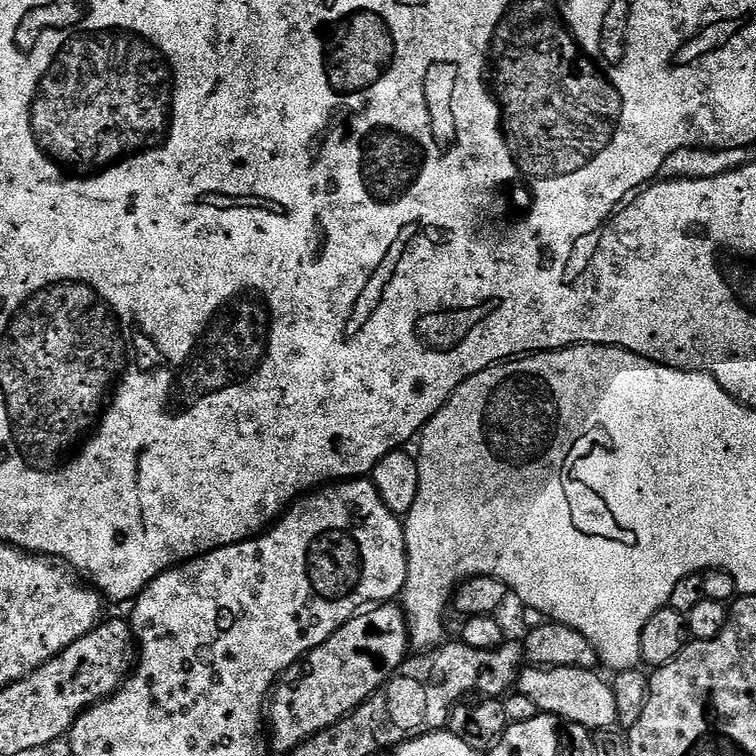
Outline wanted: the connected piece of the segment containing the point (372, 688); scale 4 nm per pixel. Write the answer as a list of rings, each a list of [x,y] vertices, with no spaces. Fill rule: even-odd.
[[[385,602],[369,607],[367,610],[361,611],[359,614],[353,616],[350,622],[346,622],[339,630],[326,642],[322,642],[322,646],[318,646],[313,652],[308,653],[299,664],[290,666],[280,675],[280,679],[276,681],[270,693],[270,732],[272,728],[272,748],[276,752],[284,752],[290,754],[300,744],[305,744],[312,736],[326,730],[339,723],[340,720],[345,720],[348,715],[356,708],[362,707],[364,703],[371,698],[387,680],[391,680],[393,676],[397,675],[400,663],[407,658],[408,652],[410,653],[410,641],[408,638],[408,618],[399,603]]]

